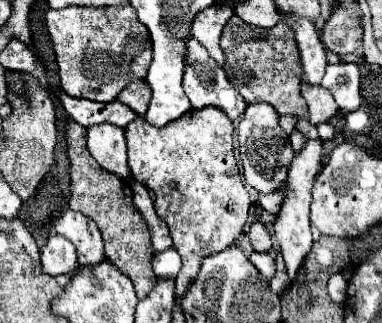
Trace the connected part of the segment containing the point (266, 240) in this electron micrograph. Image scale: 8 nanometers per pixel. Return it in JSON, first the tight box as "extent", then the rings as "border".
{"extent":[249,222,273,252],"border":[[[253,222],[253,224],[251,224],[251,228],[249,228],[249,238],[251,238],[251,244],[253,244],[253,250],[255,250],[255,252],[269,252],[271,246],[273,246],[271,234],[269,234],[269,230],[265,228],[263,222]]]}

